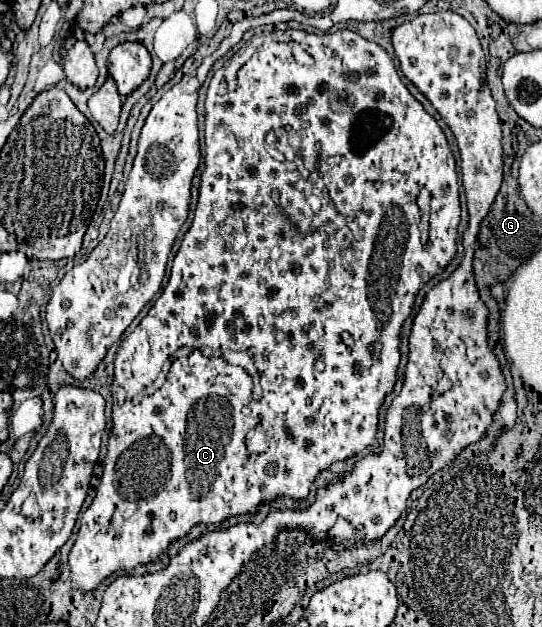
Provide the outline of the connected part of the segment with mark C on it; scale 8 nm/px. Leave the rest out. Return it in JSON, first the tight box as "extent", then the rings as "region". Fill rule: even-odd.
{"extent":[68,30,460,594],"region":[[[286,30],[278,34],[278,38],[274,32],[252,54],[252,58],[238,70],[236,80],[238,80],[236,88],[228,90],[224,82],[224,68],[218,68],[210,80],[206,102],[204,102],[206,158],[204,158],[204,172],[200,176],[200,198],[198,198],[198,206],[194,212],[194,222],[190,230],[184,234],[184,240],[174,258],[166,288],[162,290],[160,298],[154,302],[150,312],[134,328],[134,332],[124,338],[116,354],[116,360],[114,360],[112,388],[114,388],[114,394],[118,392],[118,386],[124,388],[124,398],[116,400],[112,406],[112,432],[108,434],[108,454],[104,460],[102,482],[96,490],[96,498],[92,500],[90,508],[82,514],[80,530],[78,530],[76,542],[68,556],[72,588],[84,594],[92,594],[108,576],[112,576],[118,570],[134,570],[140,564],[150,564],[158,560],[158,556],[166,552],[174,540],[184,538],[190,532],[190,528],[196,524],[218,526],[230,516],[240,516],[246,512],[252,514],[260,508],[260,504],[272,502],[276,498],[306,500],[310,486],[314,484],[316,476],[322,470],[326,470],[330,464],[338,460],[344,462],[356,456],[358,452],[362,452],[364,448],[372,446],[376,440],[376,432],[378,432],[378,410],[384,404],[386,394],[392,392],[396,384],[396,372],[400,364],[398,346],[400,346],[402,324],[412,312],[418,290],[430,278],[442,274],[446,266],[450,264],[450,260],[456,256],[456,236],[458,236],[458,224],[460,224],[456,160],[452,156],[452,150],[448,148],[442,128],[432,116],[428,116],[422,104],[402,84],[398,70],[394,66],[394,60],[388,56],[384,48],[380,48],[376,42],[362,38],[360,34],[352,30],[336,30],[336,32]],[[302,122],[310,126],[304,130],[308,132],[308,150],[320,150],[320,178],[322,174],[326,174],[324,168],[330,168],[330,174],[332,174],[332,168],[334,170],[340,168],[338,170],[340,182],[346,182],[346,192],[354,192],[354,206],[360,206],[362,240],[360,244],[356,244],[356,248],[344,251],[343,254],[342,246],[336,242],[336,234],[328,226],[326,218],[320,212],[314,214],[306,202],[306,192],[308,188],[314,186],[314,178],[310,176],[308,180],[304,180],[300,176],[300,170],[290,172],[278,156],[276,158],[272,156],[270,152],[272,148],[266,144],[266,136],[282,134],[284,124],[286,126],[290,124],[292,130],[302,130]],[[236,334],[240,334],[240,338],[252,338],[252,346],[256,346],[256,358],[253,359],[244,353],[244,350],[236,352],[236,350],[226,348],[222,350],[222,354],[216,352],[216,342],[232,342]],[[344,334],[350,334],[352,346],[344,344],[344,338],[342,338]],[[114,516],[116,516],[118,528],[112,526]]]}

